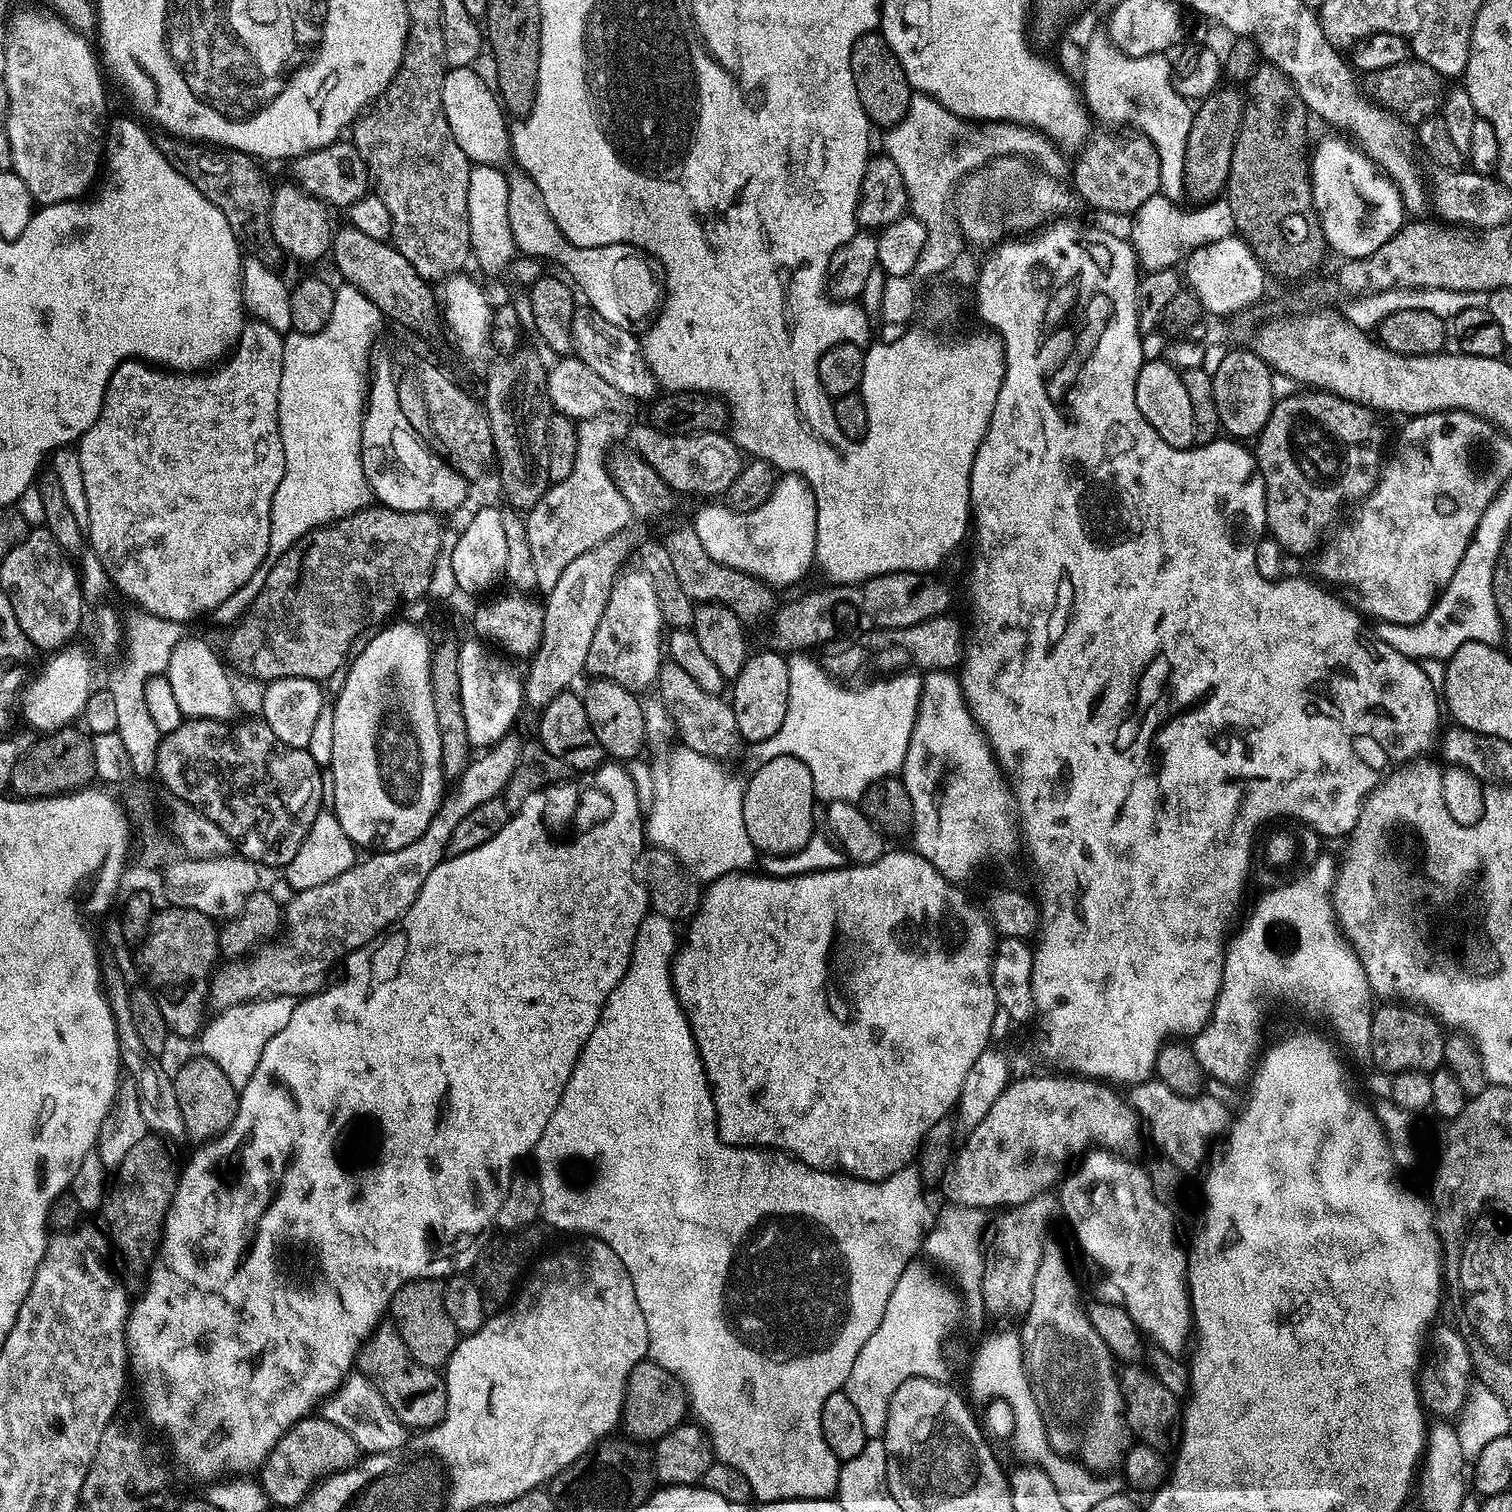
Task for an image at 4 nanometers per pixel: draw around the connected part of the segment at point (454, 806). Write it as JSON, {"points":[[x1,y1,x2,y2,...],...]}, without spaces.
{"points":[[501,742,499,744,493,744,491,748,481,751,479,755,473,759,472,763,468,765,467,770,460,775,459,780,455,783,454,788,456,790,441,803,440,807,436,809,436,815,433,816,430,826,425,832,420,835,420,839,416,840,412,844,408,844,405,848,399,848,393,852,381,852,377,851,369,860,361,859,350,870,346,870,346,874,338,874,338,878,334,878,334,882,325,882,322,886,314,886,314,890,302,890,295,893,291,898,292,901,286,904,286,907,282,912,282,937,284,941,281,942,277,948,268,948,272,946,263,947,252,959,252,964,249,962,228,962,219,969,219,972,213,979,210,989,210,996,213,1001,217,1000,217,1005,227,1006,230,1004,243,1004,246,1000,254,1000,263,997,265,994,268,996,286,996,289,998,303,998,305,996,311,996,313,992,319,992,322,985,325,983,324,975,331,970,332,967,339,965,348,955,352,952,357,952,359,948,364,948,370,943,371,940,377,939,381,934,389,931,401,918,406,914,406,910,410,910,410,906,414,902,414,898,418,898,418,894,422,890,422,886,426,882,426,878,430,878,430,870,434,870,434,866,438,866,444,859,446,859,446,849,450,842,450,834,454,834,454,826,458,826,458,822,462,822,462,818,466,818,466,814,470,814,470,810,474,810,474,806,482,806,482,802,490,802,497,799,507,789,510,782,510,778,514,774,516,769,516,763,520,757,520,744,514,742,514,744,508,744,509,742]]}

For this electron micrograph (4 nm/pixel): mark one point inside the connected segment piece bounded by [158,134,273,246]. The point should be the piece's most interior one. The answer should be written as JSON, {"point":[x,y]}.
{"point":[229,178]}

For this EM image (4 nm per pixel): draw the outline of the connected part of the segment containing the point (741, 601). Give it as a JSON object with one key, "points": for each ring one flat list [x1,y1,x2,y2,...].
{"points":[[690,526,676,528,673,532,666,533,665,536,662,536,662,543,666,554,670,554,670,563,674,566,674,574,678,577,678,583,694,602,726,606,730,610,734,610,734,614,745,626,760,624,768,615,769,619,777,611,778,603,776,604,776,596,772,593,775,592,773,585,768,584,765,580,759,580,757,576,751,576,725,564,714,562,714,558,710,558,710,554,706,554,706,550,702,550,702,542,698,542,698,534]]}

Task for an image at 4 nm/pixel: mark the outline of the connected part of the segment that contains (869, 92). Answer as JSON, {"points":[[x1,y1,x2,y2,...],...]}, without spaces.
{"points":[[879,31,866,32,854,42,850,54,850,66,854,74,854,82,858,90,858,98,866,110,869,121,873,125,881,124,881,129,887,130,897,124,906,114,910,98,914,95,906,70,898,62,894,50,884,41]]}

